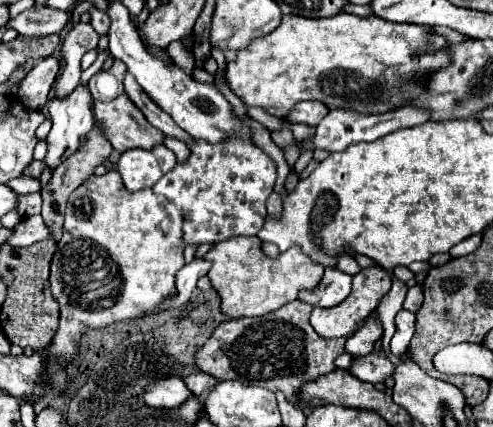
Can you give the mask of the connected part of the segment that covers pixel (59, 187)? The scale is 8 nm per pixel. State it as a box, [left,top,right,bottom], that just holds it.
[41,128,111,242]

